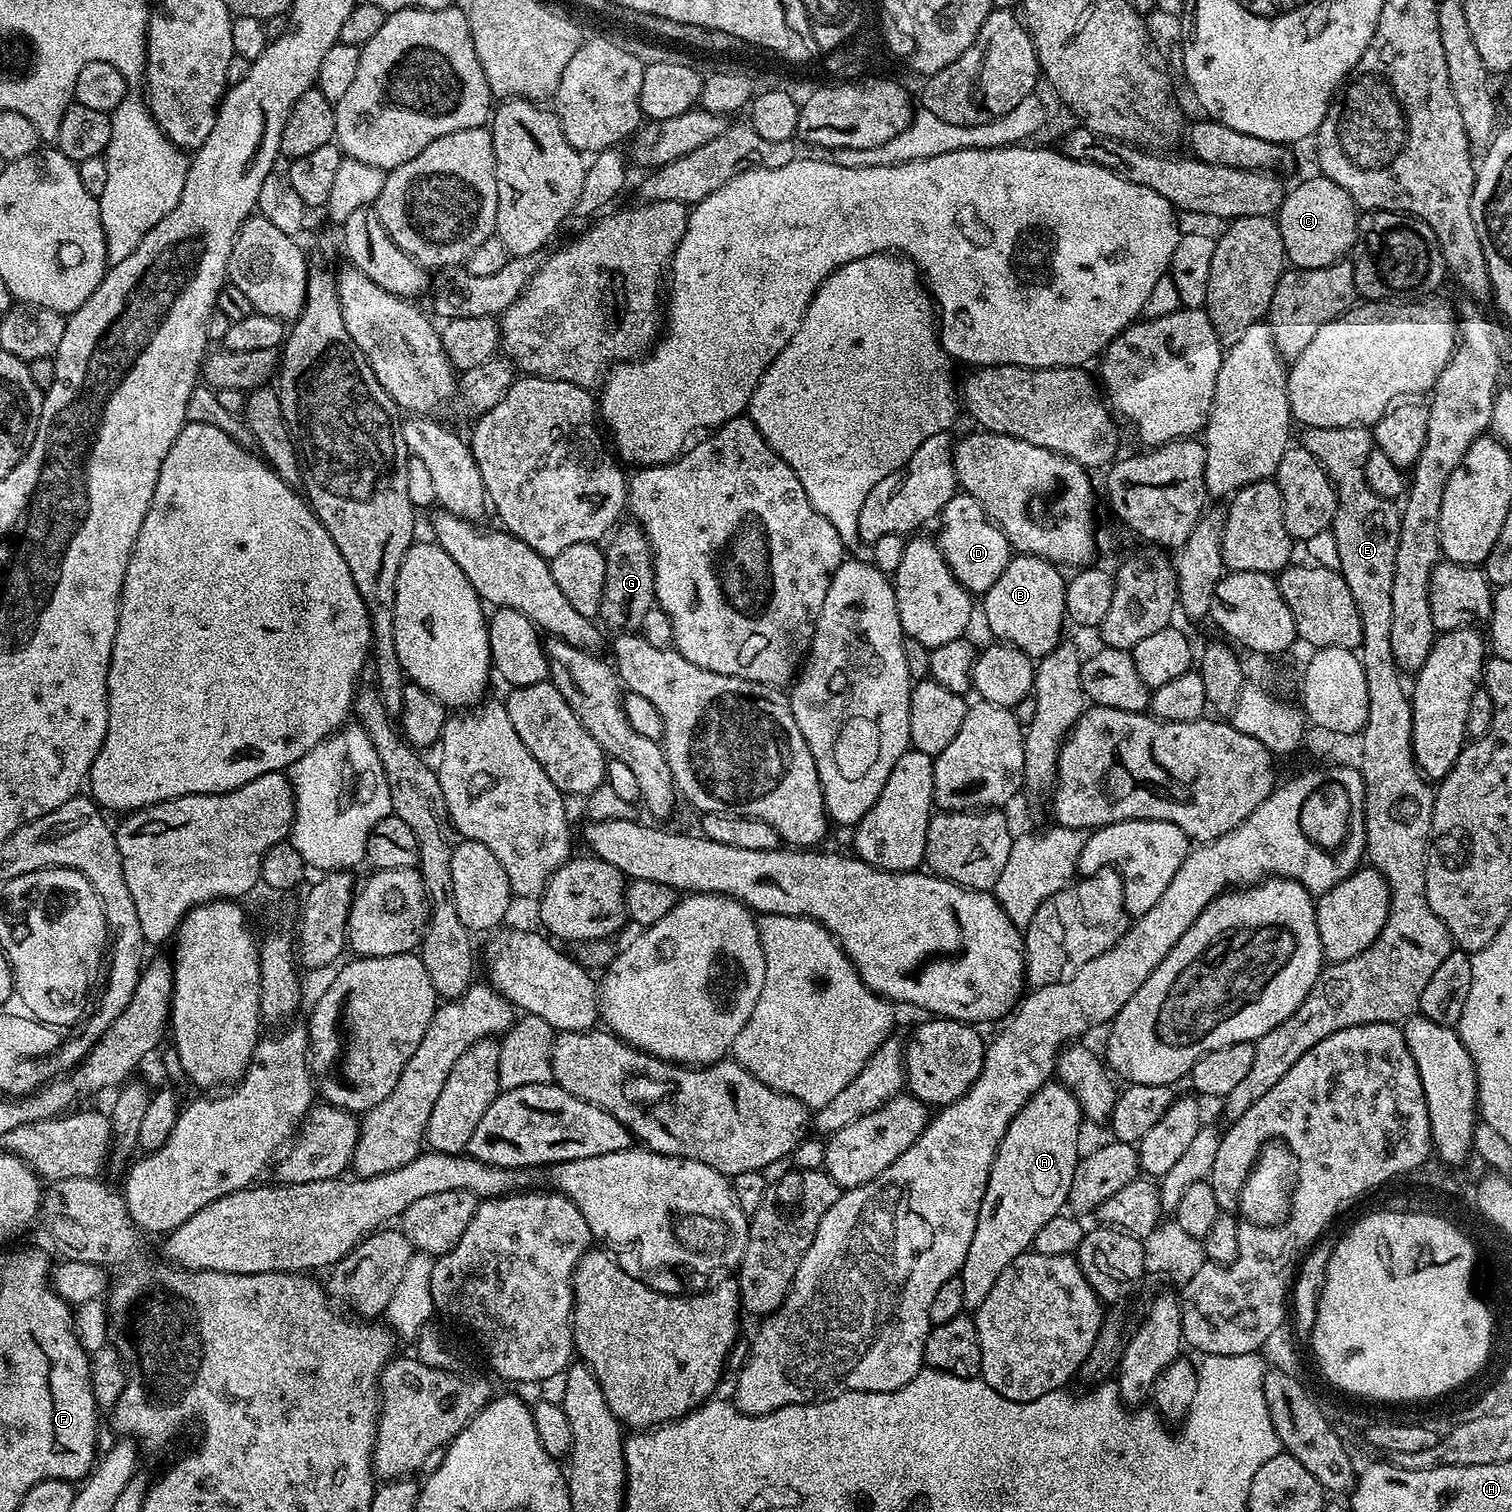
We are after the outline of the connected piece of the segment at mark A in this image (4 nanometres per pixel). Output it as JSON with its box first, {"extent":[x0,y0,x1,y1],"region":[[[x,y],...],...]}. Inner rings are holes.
{"extent":[958,1082,1082,1309],"region":[[[1059,1082],[1043,1084],[1014,1114],[998,1146],[994,1166],[990,1166],[986,1194],[978,1210],[978,1226],[974,1226],[974,1239],[958,1273],[965,1309],[982,1306],[994,1282],[998,1282],[998,1274],[1033,1247],[1035,1235],[1050,1218],[1065,1211],[1074,1170],[1082,1155],[1080,1124],[1078,1102],[1072,1091]]]}

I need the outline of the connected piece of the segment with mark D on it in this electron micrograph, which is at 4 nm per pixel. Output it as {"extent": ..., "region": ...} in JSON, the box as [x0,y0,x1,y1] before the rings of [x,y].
{"extent":[934,494,1014,594],"region":[[[957,494],[946,502],[938,517],[939,524],[940,533],[935,533],[934,539],[954,578],[958,578],[961,586],[970,593],[983,594],[990,590],[1014,555],[1006,534],[1002,534],[1002,530],[988,519],[982,506],[967,494]]]}

